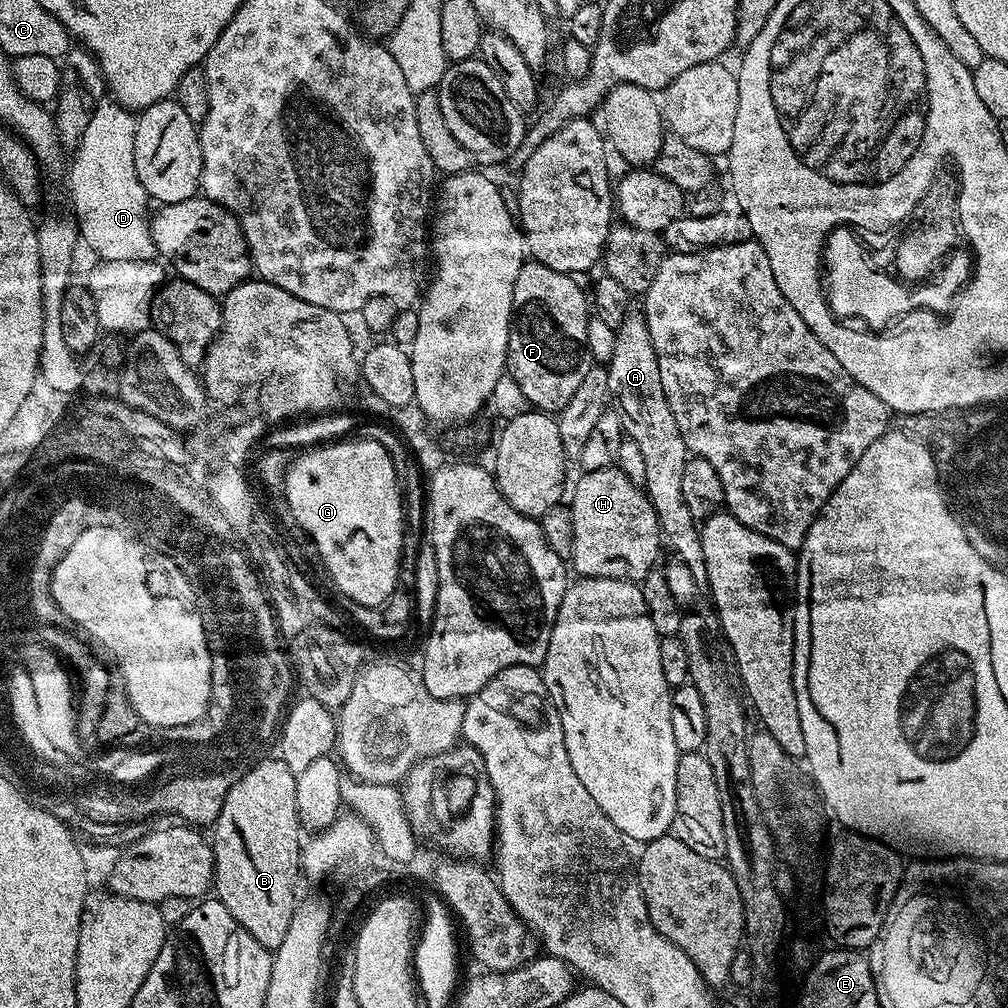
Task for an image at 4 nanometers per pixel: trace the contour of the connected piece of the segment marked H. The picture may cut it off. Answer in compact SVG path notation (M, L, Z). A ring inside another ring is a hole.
M618 466L584 472L581 477L581 480L573 488L571 485L570 488L570 507L574 518L571 571L580 578L597 576L598 578L633 582L643 580L646 573L657 567L656 559L660 556L660 548L662 549L658 514L650 502L648 493L641 485L630 482L630 478L626 478L626 474L622 474L622 470Z

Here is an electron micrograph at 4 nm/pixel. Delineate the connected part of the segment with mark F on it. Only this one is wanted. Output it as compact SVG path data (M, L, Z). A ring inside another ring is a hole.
M529 259L518 270L512 295L512 321L508 327L507 375L518 382L533 409L558 414L574 398L586 370L594 366L586 346L590 296L579 292L575 275L550 270L537 260Z

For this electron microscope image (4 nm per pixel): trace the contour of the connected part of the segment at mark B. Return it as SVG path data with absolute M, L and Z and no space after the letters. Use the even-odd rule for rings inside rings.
M279 758L263 760L253 763L248 772L234 782L230 794L226 794L226 802L222 802L222 810L211 829L212 836L210 832L210 843L215 899L220 900L264 948L274 950L282 946L282 938L286 938L286 930L290 930L290 918L296 913L296 883L302 880L302 825L296 801L296 773Z

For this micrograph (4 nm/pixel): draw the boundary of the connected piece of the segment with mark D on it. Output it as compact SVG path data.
M113 100L97 103L90 122L83 131L81 140L71 153L72 165L68 168L68 196L72 199L72 212L80 227L80 236L101 261L112 260L153 260L157 257L150 219L150 197L137 176L134 166L135 115Z

